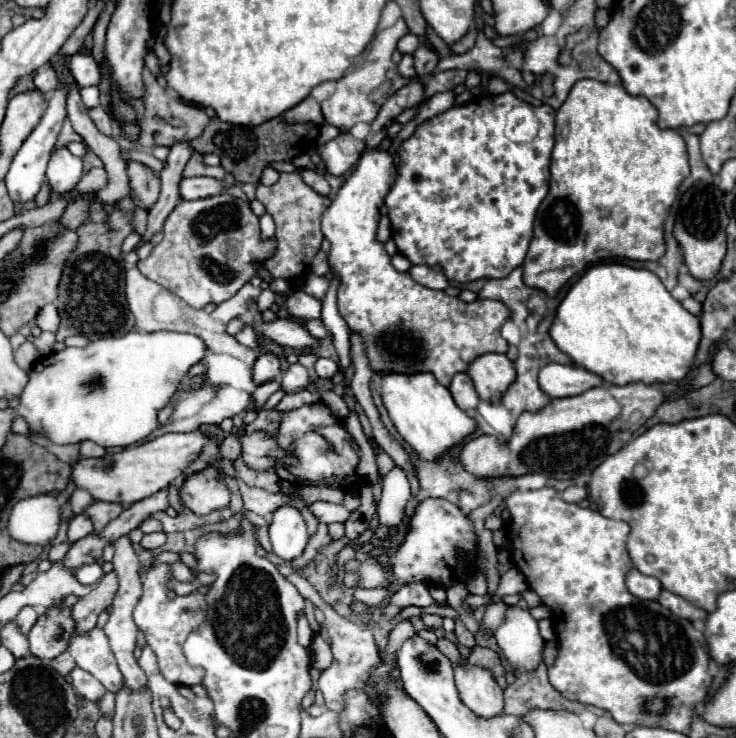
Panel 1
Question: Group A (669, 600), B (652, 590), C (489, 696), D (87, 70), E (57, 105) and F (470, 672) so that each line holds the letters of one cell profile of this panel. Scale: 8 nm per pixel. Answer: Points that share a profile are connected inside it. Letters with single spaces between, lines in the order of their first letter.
A
B
C F
D
E

